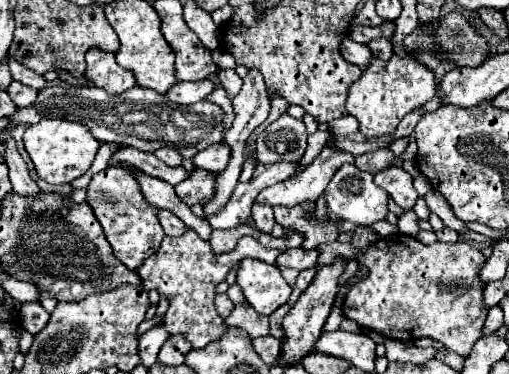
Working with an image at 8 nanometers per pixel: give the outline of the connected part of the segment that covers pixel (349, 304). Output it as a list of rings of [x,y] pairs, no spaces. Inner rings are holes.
[[[392,234],[392,236],[380,238],[378,242],[374,242],[366,249],[356,248],[351,243],[332,242],[332,244],[322,244],[318,250],[322,250],[322,258],[318,258],[317,266],[329,265],[332,263],[332,258],[342,257],[348,258],[348,260],[356,259],[370,270],[366,280],[360,280],[348,288],[344,306],[342,306],[344,316],[358,322],[362,328],[374,330],[386,338],[400,340],[400,342],[410,342],[410,340],[422,338],[422,336],[436,338],[446,348],[450,348],[452,352],[456,352],[460,356],[470,354],[474,342],[482,336],[480,334],[482,322],[486,320],[488,310],[482,302],[484,286],[478,286],[478,266],[482,264],[484,256],[480,250],[472,248],[470,244],[466,244],[466,242],[454,242],[454,244],[434,242],[434,244],[426,246],[414,236]]]

